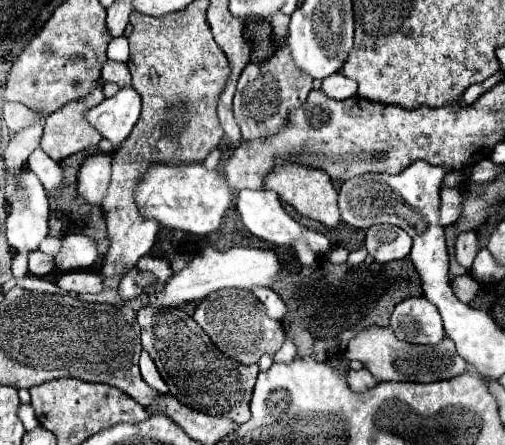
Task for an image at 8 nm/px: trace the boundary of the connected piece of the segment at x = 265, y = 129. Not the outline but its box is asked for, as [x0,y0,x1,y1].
[233,43,313,141]

